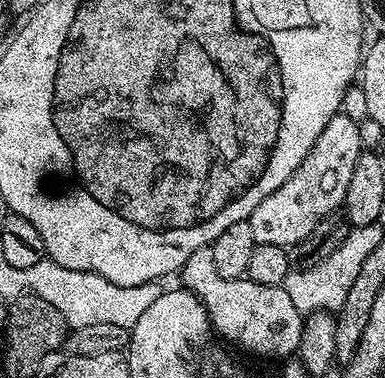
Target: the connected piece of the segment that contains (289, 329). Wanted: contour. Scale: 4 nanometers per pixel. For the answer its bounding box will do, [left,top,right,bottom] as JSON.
[179,247,303,361]

